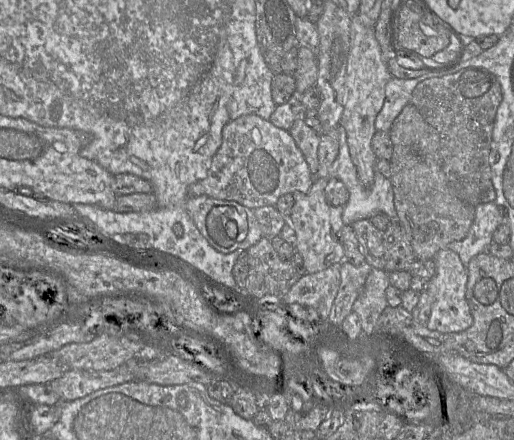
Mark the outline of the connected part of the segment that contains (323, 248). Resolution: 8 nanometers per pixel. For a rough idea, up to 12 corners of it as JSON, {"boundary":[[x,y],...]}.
{"boundary":[[326,180],[293,192],[288,221],[307,273],[345,260],[343,207]]}

